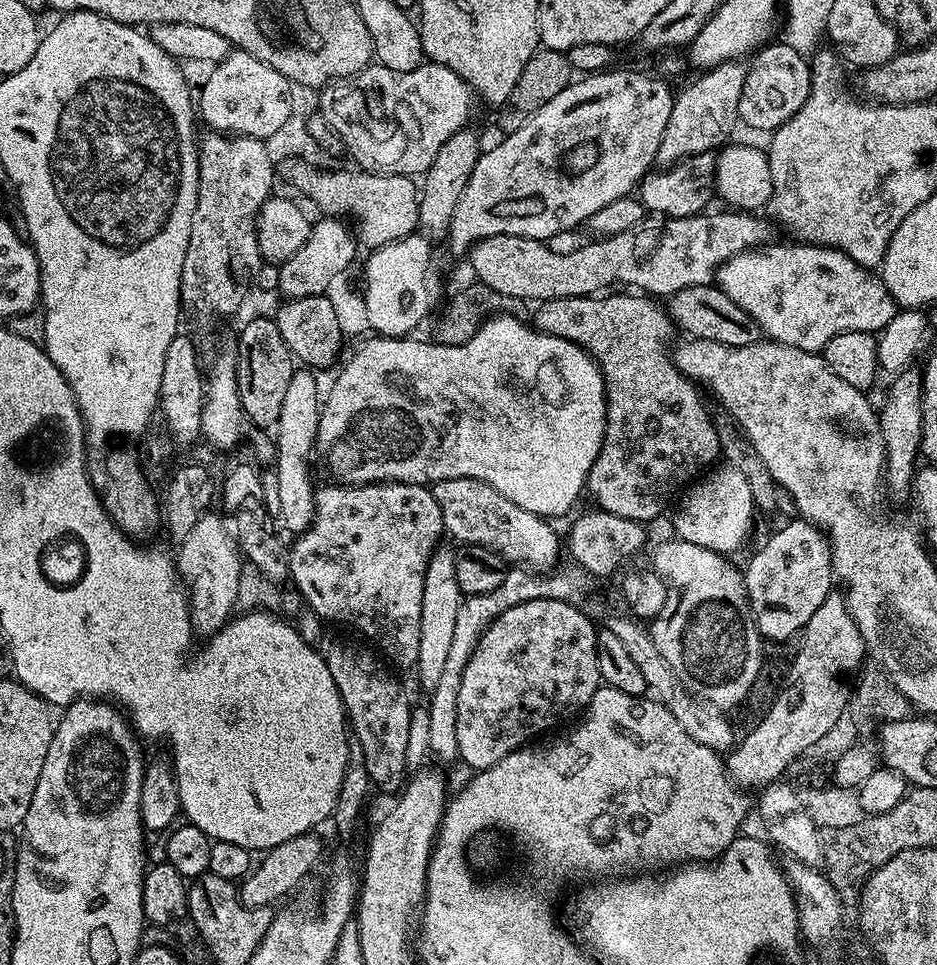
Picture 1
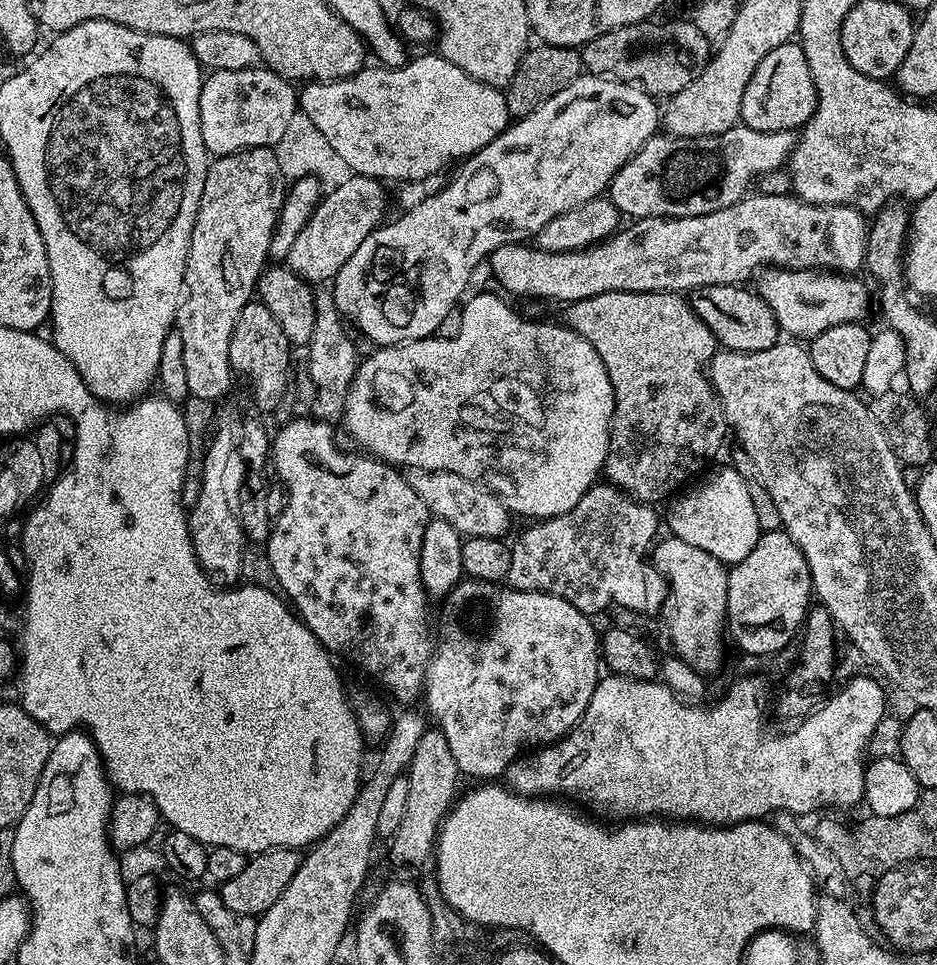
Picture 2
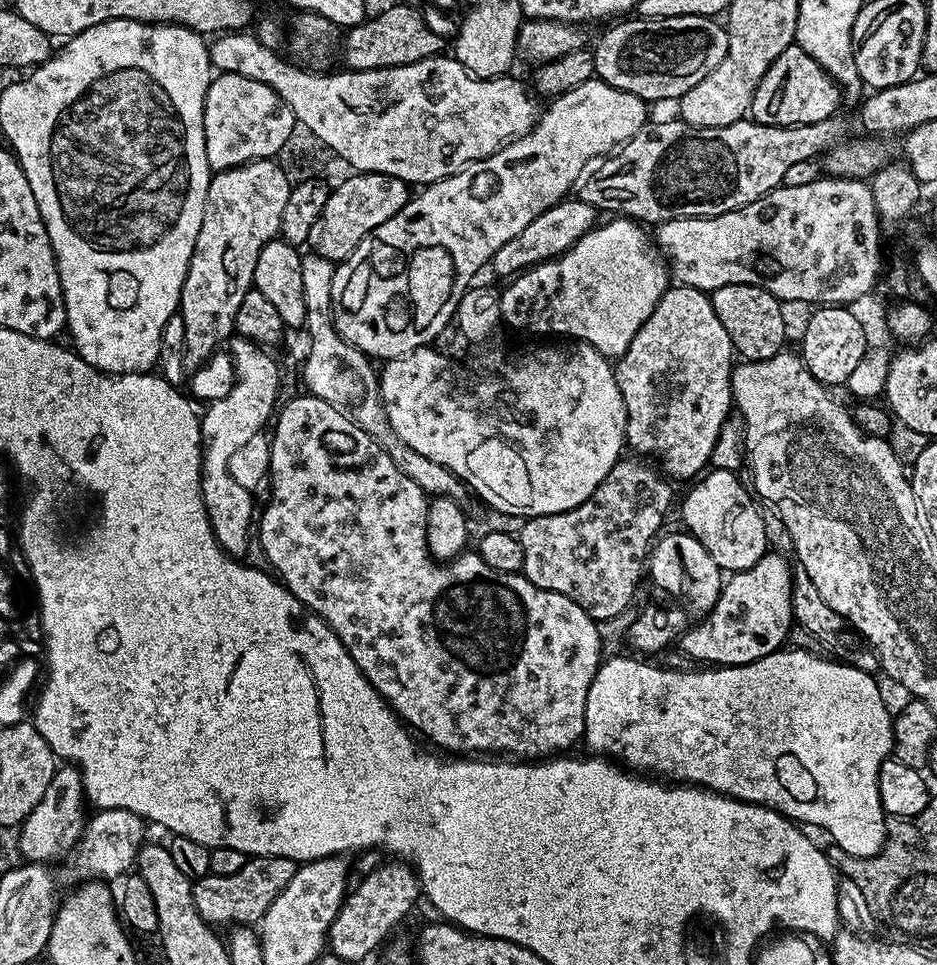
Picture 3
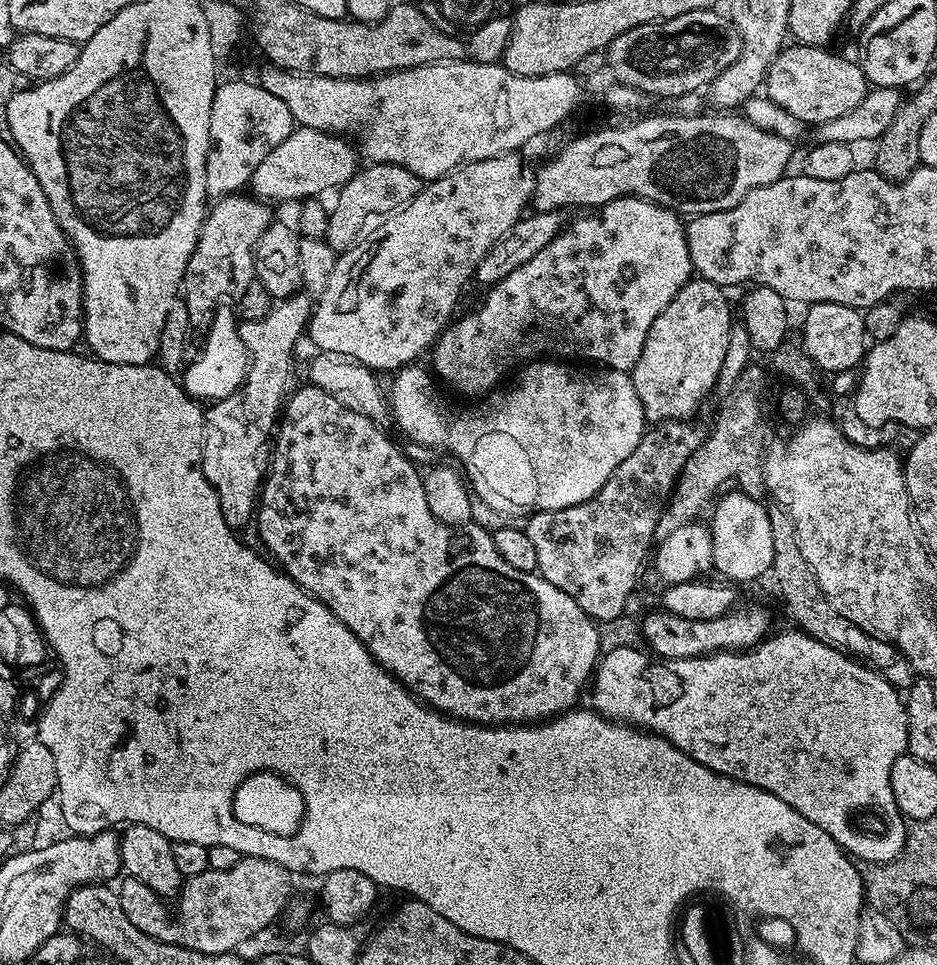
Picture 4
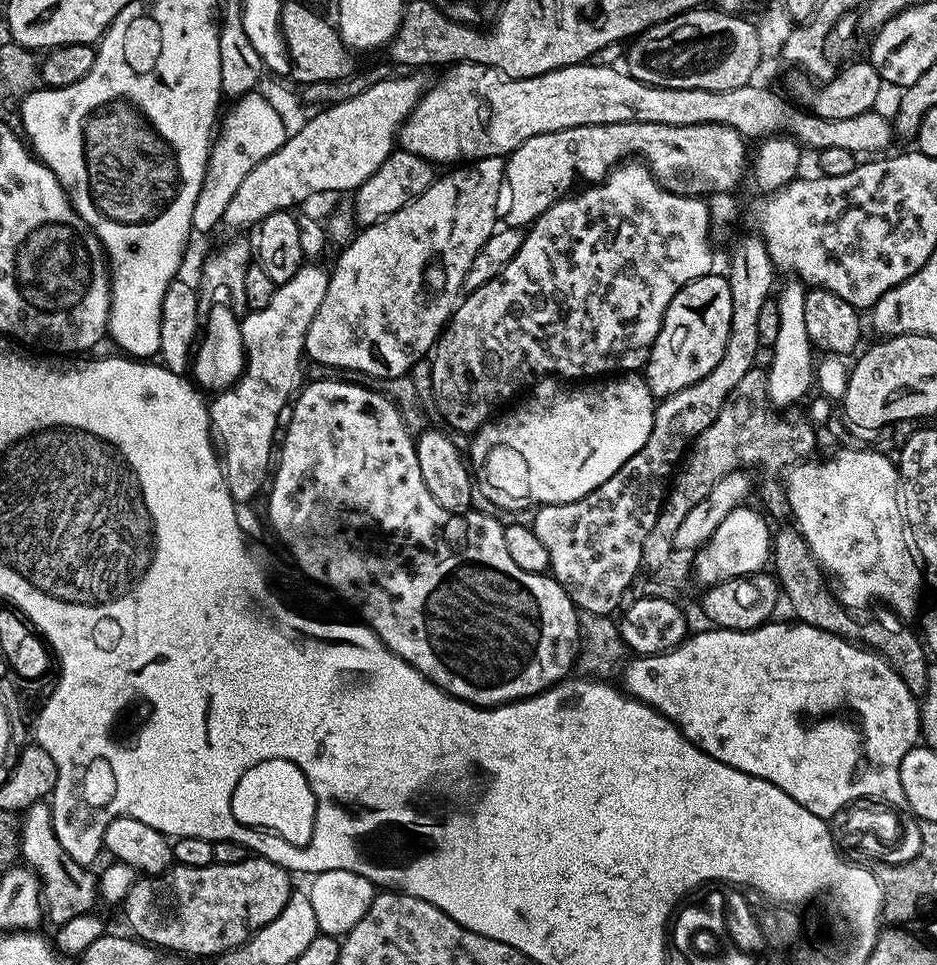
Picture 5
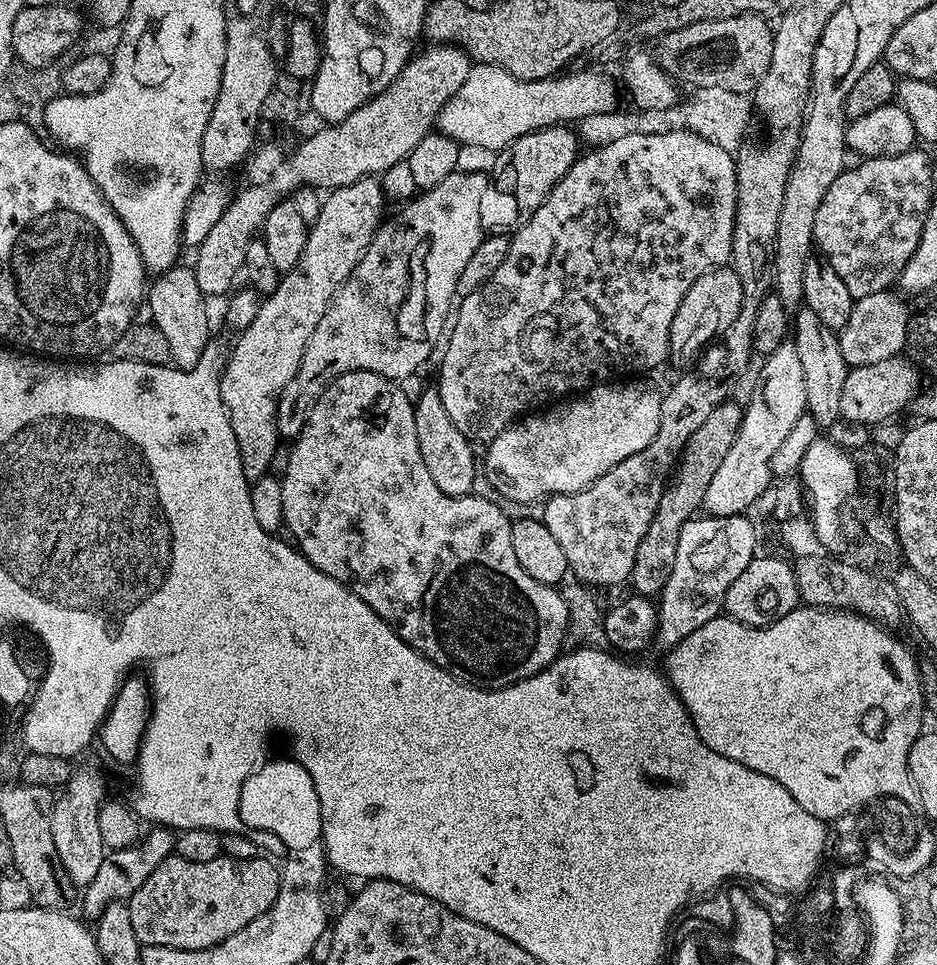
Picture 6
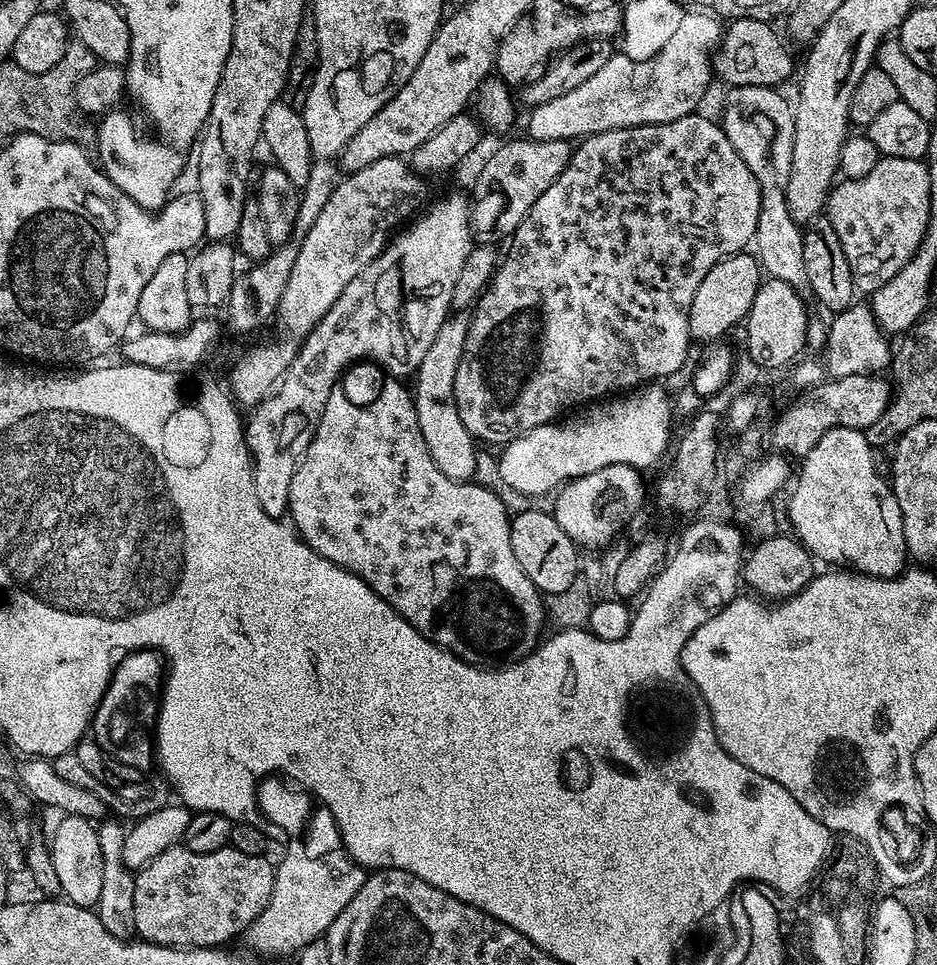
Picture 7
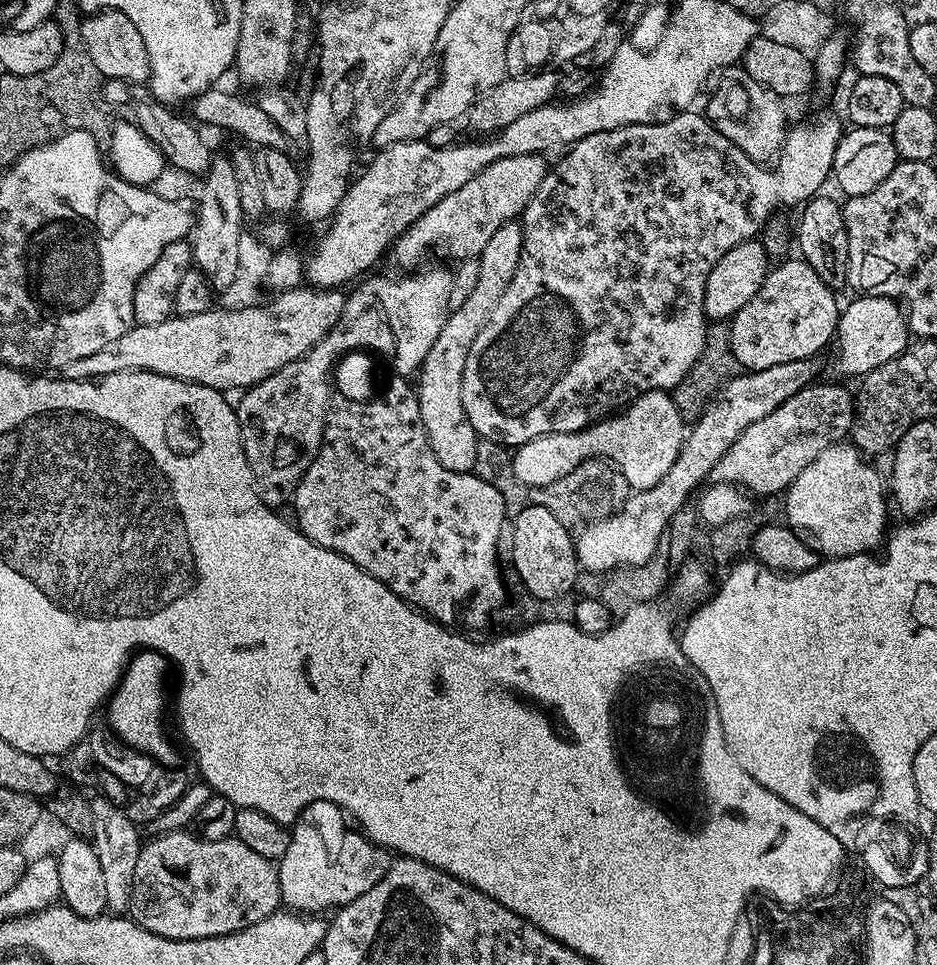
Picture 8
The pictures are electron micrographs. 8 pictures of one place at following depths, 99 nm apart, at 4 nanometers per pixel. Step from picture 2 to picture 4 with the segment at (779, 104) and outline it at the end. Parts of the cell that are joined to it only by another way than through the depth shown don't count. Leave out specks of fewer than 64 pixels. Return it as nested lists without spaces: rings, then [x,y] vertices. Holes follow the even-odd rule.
[[[792,42],[781,48],[768,68],[766,77],[768,99],[782,106],[786,114],[792,114],[805,126],[819,126],[830,122],[830,118],[842,118],[842,114],[850,114],[850,110],[854,110],[854,106],[858,106],[858,102],[862,102],[864,95],[870,91],[868,79],[855,59],[847,60],[844,56],[835,56],[834,53],[828,51],[832,50],[824,46]]]

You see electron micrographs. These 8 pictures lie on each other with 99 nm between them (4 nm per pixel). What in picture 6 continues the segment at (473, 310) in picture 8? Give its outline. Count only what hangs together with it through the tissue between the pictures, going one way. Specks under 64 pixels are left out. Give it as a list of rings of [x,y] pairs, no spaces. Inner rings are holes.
[[[428,386],[420,397],[418,395],[415,397],[414,426],[418,426],[418,450],[422,450],[422,462],[426,462],[426,470],[430,470],[430,478],[434,478],[438,490],[451,496],[469,495],[474,476],[478,473],[478,456],[472,453],[473,441],[464,437],[462,430],[458,430],[458,426],[450,422],[450,414],[446,414],[446,406],[442,406],[442,398],[436,393],[435,387]]]

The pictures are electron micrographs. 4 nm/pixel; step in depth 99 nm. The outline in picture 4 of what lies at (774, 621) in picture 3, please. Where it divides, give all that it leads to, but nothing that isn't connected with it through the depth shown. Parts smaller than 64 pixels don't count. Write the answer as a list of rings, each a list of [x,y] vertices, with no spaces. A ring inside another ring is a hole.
[[[743,604],[713,620],[678,618],[676,614],[655,610],[639,621],[640,633],[647,651],[661,660],[689,660],[695,656],[711,656],[714,652],[755,648],[769,635],[768,612],[760,604]]]

